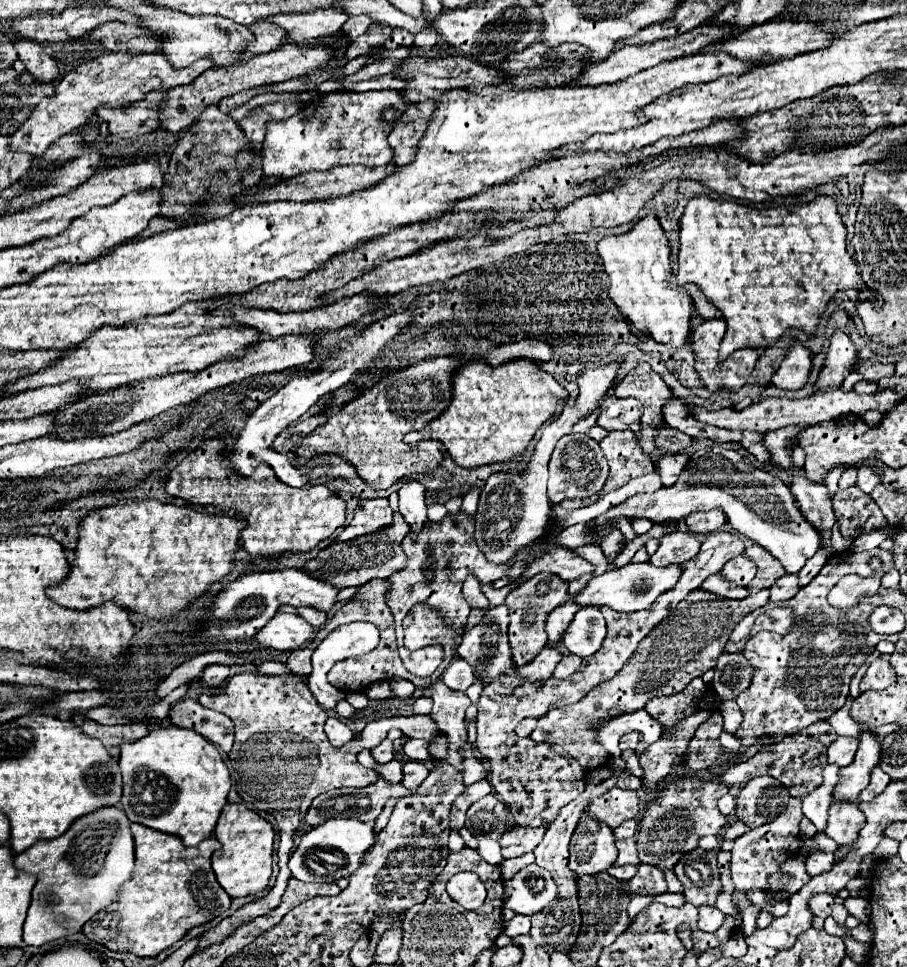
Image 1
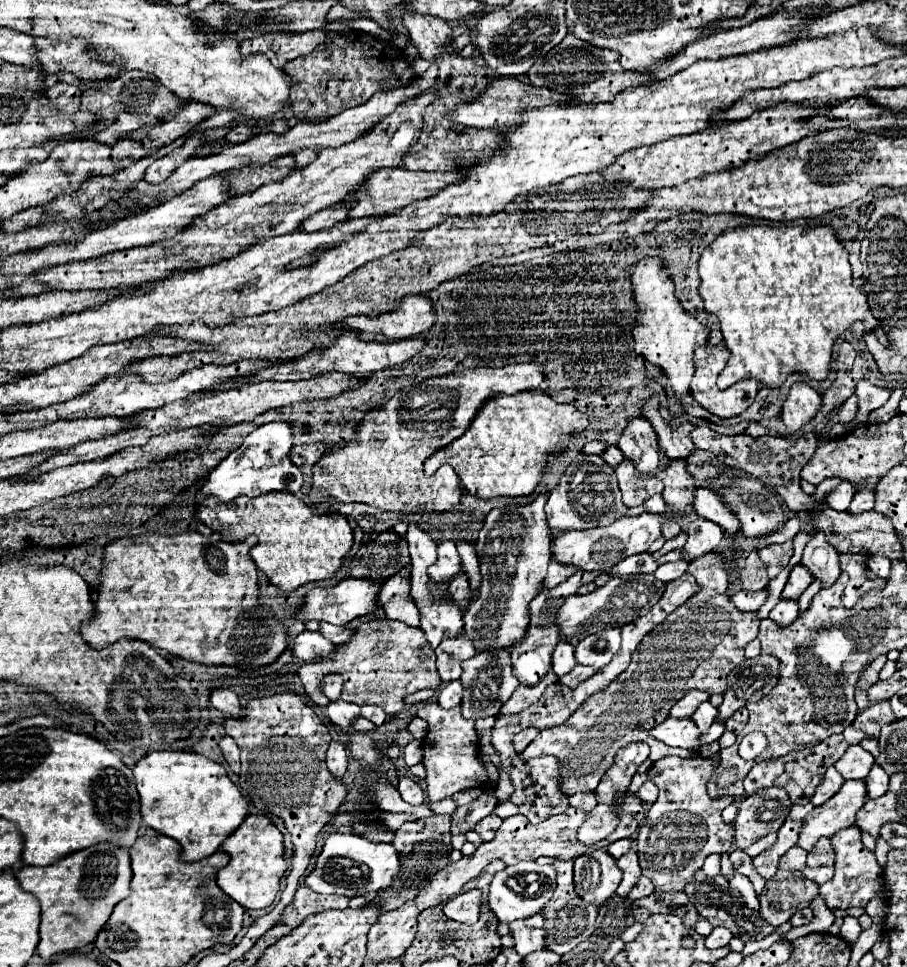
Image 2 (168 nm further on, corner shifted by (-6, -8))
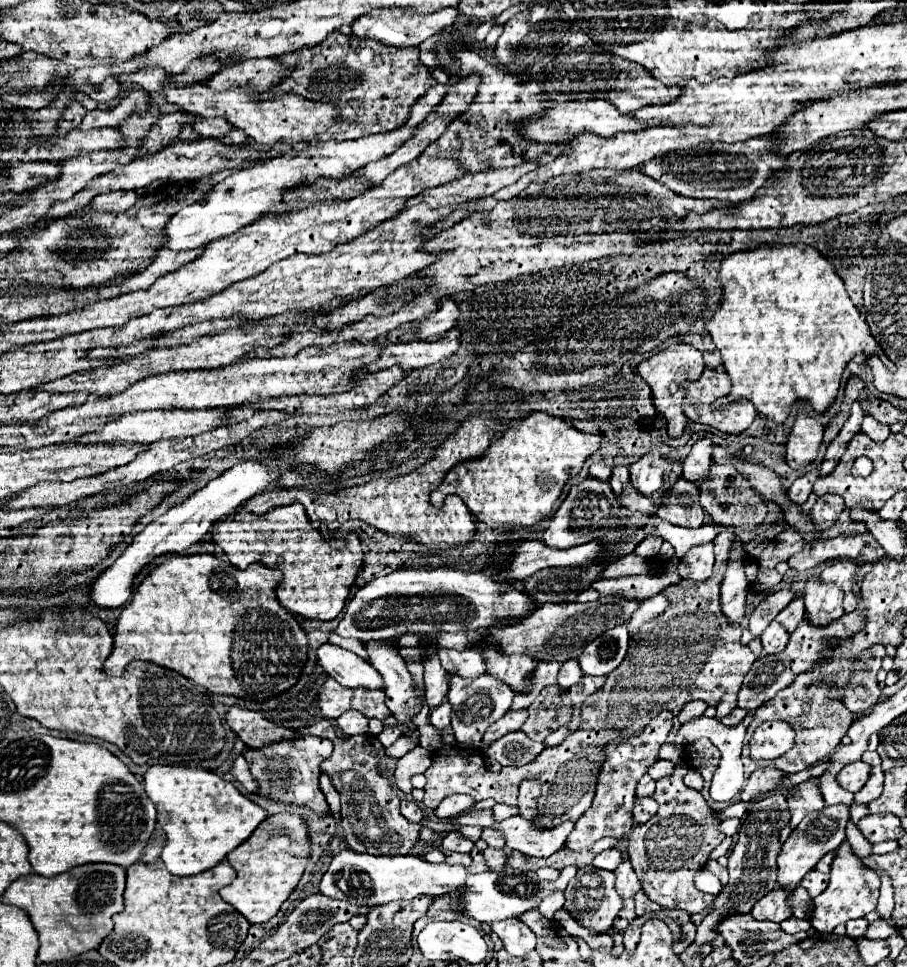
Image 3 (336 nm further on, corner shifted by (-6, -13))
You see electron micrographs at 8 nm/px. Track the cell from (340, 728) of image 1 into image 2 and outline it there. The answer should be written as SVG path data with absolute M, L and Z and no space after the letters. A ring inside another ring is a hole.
M332 739L328 753L326 753L326 763L328 769L332 771L334 777L342 777L346 773L346 765L348 765L348 749L340 739Z

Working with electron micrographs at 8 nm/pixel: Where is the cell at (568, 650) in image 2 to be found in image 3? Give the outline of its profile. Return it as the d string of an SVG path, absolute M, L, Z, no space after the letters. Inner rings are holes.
M570 660L570 662L564 662L560 672L558 672L558 686L562 686L564 690L570 690L570 686L576 686L582 678L582 670L578 666L576 660Z

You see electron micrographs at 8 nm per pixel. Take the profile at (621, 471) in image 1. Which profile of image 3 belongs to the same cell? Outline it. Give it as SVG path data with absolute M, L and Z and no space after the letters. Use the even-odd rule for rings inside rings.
M626 486L626 490L622 492L622 504L628 508L628 510L634 510L634 512L654 512L656 506L654 502L650 502L648 498L644 498L642 494L638 494L632 486Z

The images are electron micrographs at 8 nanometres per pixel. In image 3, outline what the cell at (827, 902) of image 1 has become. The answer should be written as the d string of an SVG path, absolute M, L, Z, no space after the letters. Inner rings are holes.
M788 918L788 920L784 920L780 926L782 926L782 930L788 932L788 934L808 932L808 930L810 930L810 922L808 922L808 920L800 920L800 918Z

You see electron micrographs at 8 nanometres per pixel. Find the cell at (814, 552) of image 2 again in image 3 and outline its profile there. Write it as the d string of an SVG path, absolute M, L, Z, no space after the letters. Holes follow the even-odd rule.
M818 576L810 578L804 588L806 618L812 626L826 626L844 616L842 590L836 584L820 584Z

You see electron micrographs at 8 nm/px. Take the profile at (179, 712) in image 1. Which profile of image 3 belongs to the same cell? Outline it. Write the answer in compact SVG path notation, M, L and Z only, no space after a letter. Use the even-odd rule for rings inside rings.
M238 756L236 760L234 760L234 766L232 766L232 776L240 782L240 786L244 786L248 792L258 792L258 782L252 778L252 774L250 774L250 766L248 766L248 762L242 758L242 756Z

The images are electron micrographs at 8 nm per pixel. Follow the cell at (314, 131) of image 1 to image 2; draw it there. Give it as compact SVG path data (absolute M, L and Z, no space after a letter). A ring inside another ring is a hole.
M304 149L304 151L296 151L296 153L292 153L292 155L294 155L294 161L296 161L296 171L300 171L300 169L304 169L306 165L310 165L310 161L314 161L316 151Z

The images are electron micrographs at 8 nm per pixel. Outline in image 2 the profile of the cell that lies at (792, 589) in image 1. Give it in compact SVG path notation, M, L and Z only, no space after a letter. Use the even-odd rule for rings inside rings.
M780 601L772 611L770 611L770 619L778 621L780 625L790 625L794 619L798 617L798 603L796 601Z

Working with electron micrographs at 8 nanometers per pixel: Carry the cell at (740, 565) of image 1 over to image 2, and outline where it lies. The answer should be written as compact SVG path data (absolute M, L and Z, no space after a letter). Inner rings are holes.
M756 551L748 553L748 557L746 557L746 561L744 561L744 567L742 567L740 573L738 573L738 581L740 581L742 589L748 589L748 591L766 589L766 585L768 585L766 567L764 567L764 563L760 561L760 557L758 557Z

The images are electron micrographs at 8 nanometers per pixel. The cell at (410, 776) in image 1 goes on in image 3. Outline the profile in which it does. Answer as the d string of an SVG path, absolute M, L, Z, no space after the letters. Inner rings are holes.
M402 800L402 804L400 804L400 814L408 820L408 822L420 822L422 820L422 808L414 802L414 800Z

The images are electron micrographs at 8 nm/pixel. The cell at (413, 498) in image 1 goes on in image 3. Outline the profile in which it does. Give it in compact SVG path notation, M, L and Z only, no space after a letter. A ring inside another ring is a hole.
M466 648L462 652L440 650L438 658L450 674L456 674L462 678L476 678L478 674L486 672L486 662L484 662L480 650L476 650L476 648Z

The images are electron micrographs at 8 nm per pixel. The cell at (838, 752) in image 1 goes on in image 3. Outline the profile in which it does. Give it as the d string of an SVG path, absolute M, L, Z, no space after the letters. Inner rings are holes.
M858 760L858 762L846 764L846 766L838 772L836 780L838 780L838 784L840 784L844 790L850 790L850 792L856 794L856 792L866 784L868 776L870 776L870 766L868 766L866 762L862 762L862 760Z

